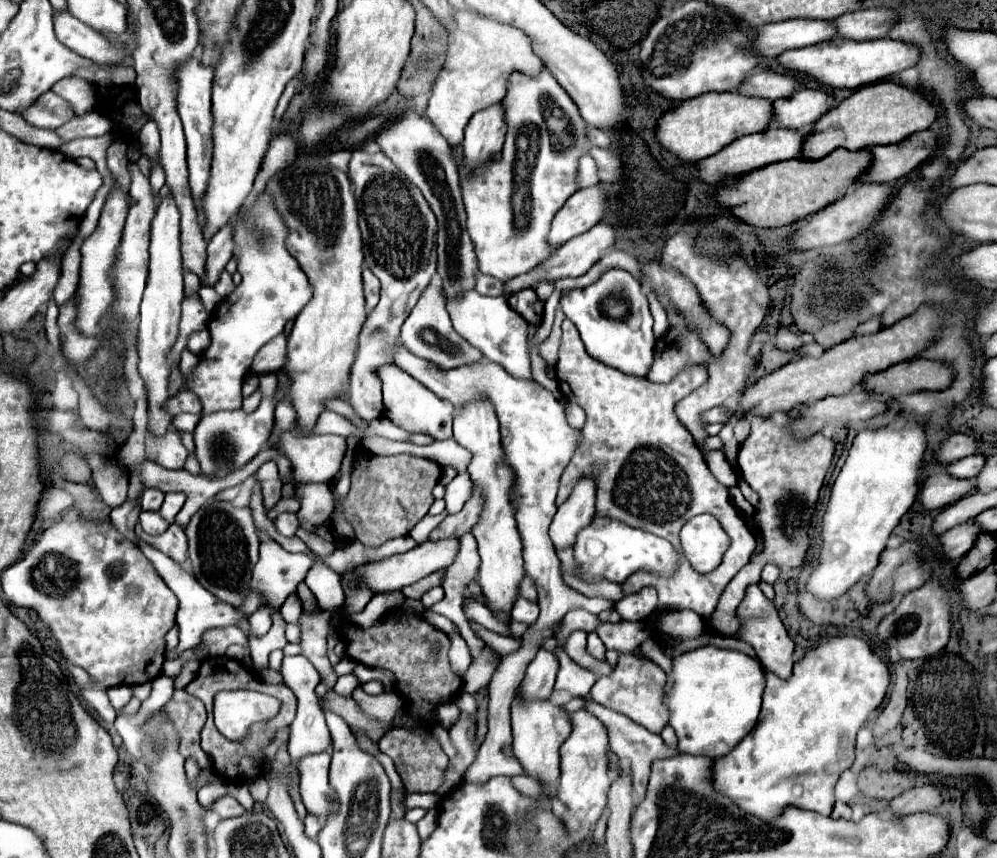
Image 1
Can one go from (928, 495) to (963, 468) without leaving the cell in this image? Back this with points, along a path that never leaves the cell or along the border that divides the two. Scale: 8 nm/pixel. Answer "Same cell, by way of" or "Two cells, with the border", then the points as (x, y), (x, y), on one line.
Two cells, with the border (943, 470), (946, 473), (948, 473), (948, 475), (951, 475), (956, 479), (975, 480)

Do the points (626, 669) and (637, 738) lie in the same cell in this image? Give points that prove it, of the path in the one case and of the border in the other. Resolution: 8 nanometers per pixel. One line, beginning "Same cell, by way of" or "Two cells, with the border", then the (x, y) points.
Two cells, with the border (589, 696), (596, 703), (612, 708), (614, 711), (618, 711), (618, 713), (623, 713), (634, 723), (639, 723), (648, 731), (660, 734)

